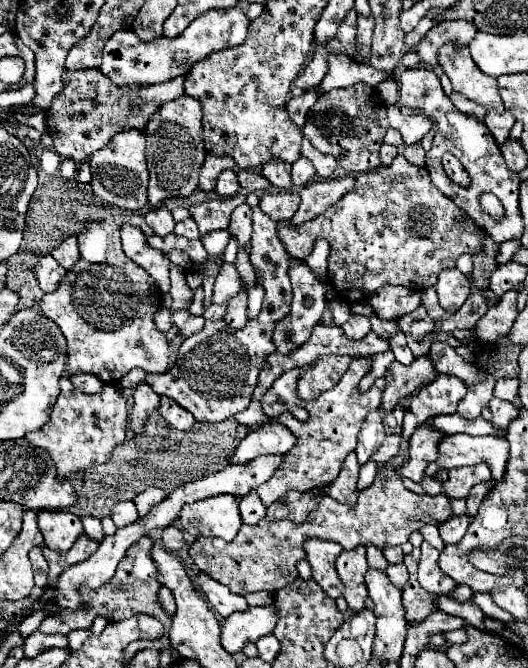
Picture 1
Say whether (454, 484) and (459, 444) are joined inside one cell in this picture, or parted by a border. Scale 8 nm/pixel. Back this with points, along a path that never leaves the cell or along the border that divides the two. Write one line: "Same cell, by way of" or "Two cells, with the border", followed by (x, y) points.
Two cells, with the border (434, 477), (434, 473), (442, 469), (451, 470), (451, 468), (476, 466), (480, 463), (485, 463), (489, 466), (492, 480)

